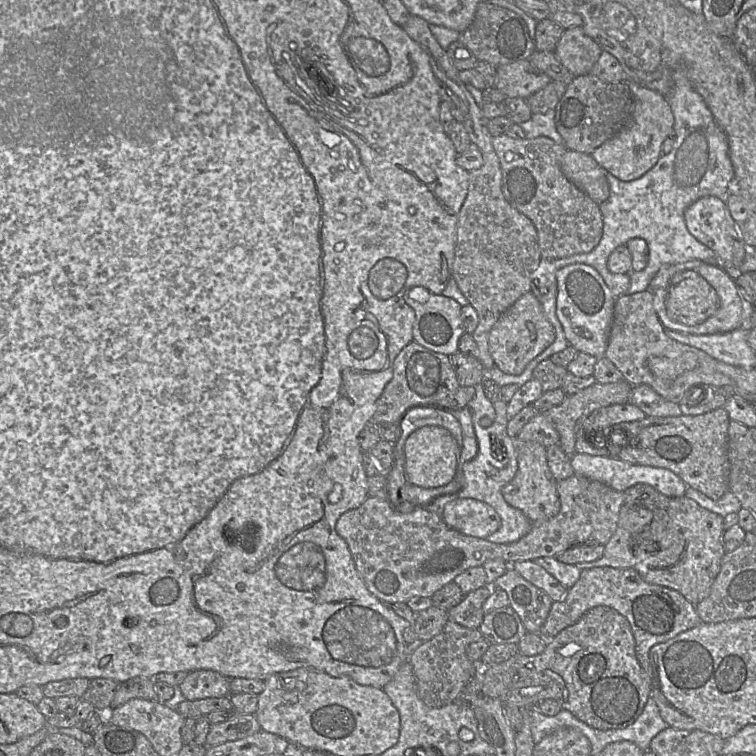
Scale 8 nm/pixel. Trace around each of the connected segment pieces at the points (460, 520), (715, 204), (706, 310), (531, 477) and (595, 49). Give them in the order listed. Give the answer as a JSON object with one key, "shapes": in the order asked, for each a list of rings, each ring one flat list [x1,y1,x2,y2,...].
{"shapes":[[[472,498,448,502,443,508,442,518,450,528,478,538,487,538,501,525,501,518,492,506]],[[705,196,693,202,684,212,688,231,701,243,712,249,718,257,718,266,723,268,733,279,741,272,739,267,743,263,750,249,741,237,736,223,731,216,725,199,717,196]],[[686,270,676,273,670,280,666,296,666,307,670,318,688,323,689,334,715,334,717,331,701,331,692,326,707,321,712,312,717,311,720,298,716,290,696,271]],[[536,441,518,442,518,469,514,478,502,488,506,502,521,510,533,523,554,517,560,511,560,499,557,492,557,480,551,473,547,462,546,447]],[[581,27,566,29,556,48,555,55,574,76,592,72,602,52,601,47]]]}

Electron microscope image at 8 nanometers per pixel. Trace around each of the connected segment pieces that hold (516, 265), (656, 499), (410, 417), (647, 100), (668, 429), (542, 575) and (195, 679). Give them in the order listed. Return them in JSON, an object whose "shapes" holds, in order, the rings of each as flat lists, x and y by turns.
{"shapes":[[[412,16,401,26,417,42,429,58,429,64,441,85,456,95,464,111,464,126,471,143,482,153,481,168,469,171,467,197,460,209,457,222,457,241,451,267,453,278,469,304,478,314,478,326,472,336,478,346,478,360,485,369,495,366,489,352,489,334,499,317,522,295,531,290,532,274,542,259,538,234,532,221,513,208,504,198,501,189,501,167,492,145,488,119,460,80,459,71,452,64,447,52,431,33,429,23,419,16]],[[636,484,624,491,624,505,658,510,652,521,638,533,633,546,634,569,650,584,680,592,697,605,708,594,717,577,724,548,724,528,721,515,707,510,687,496,668,497,648,484]],[[417,406,412,409,400,425,400,437,403,445,408,436,423,426,440,426,450,432,460,448,462,447,462,428,459,421,450,413,436,407]],[[633,81,624,82,634,98,632,123,596,148,591,155,611,175,621,181,632,181,643,176,659,160,661,146,673,132,674,115,667,98,662,94]],[[719,407,701,415,646,416,641,420,613,425,613,428,624,429,627,434,627,443,618,453,618,458,636,465,669,469,679,476,687,487,700,491,712,500,718,500,729,491,727,443,730,420,725,408]],[[533,560,516,561,510,564,524,579,545,591,553,602,560,601,566,595,566,589,555,577]],[[195,670,188,672,180,685,187,700,227,697,231,694,230,679,212,670]]]}

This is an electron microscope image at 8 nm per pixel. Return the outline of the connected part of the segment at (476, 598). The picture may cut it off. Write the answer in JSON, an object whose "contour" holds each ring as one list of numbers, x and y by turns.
{"contour":[[485,585,467,593,464,599,448,611,449,620,473,629,479,629,483,618,483,604,492,593,492,587]]}

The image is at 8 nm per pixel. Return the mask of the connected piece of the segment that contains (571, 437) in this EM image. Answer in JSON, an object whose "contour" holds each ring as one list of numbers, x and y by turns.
{"contour":[[625,380,607,384,596,382,592,386,589,386,575,394,567,395,561,404,548,409,547,411,542,411,541,413,545,414,553,423,553,426,559,433,559,446,569,458,572,458,577,453,577,432,582,425,584,426,584,421,586,418,592,412,600,408,613,404,629,403,631,393,632,385]]}

